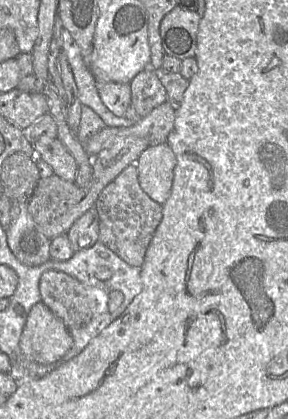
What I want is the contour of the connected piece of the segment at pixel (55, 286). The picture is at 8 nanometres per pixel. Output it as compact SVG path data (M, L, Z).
M45 271L39 280L41 302L61 319L68 330L87 325L92 318L84 286L61 271Z

